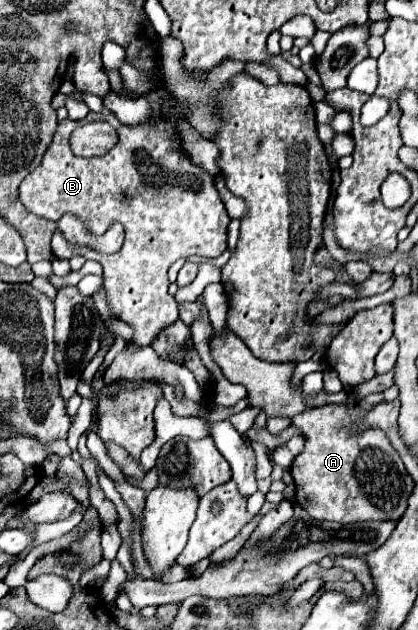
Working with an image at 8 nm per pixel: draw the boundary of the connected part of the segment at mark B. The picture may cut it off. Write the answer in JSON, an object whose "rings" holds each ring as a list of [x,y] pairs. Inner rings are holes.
{"rings":[[[167,99],[160,100],[157,105],[159,113],[155,118],[143,125],[137,125],[137,127],[123,125],[117,119],[117,115],[113,111],[109,111],[105,105],[99,113],[89,111],[89,115],[81,121],[63,119],[57,125],[53,143],[45,151],[43,161],[39,163],[39,167],[33,173],[29,173],[23,179],[23,183],[19,187],[21,203],[27,207],[27,211],[35,213],[37,217],[43,217],[49,221],[59,221],[65,213],[71,213],[71,215],[79,217],[85,223],[87,231],[93,235],[105,233],[113,223],[121,223],[125,227],[125,243],[123,243],[121,251],[117,251],[115,255],[103,255],[103,253],[97,253],[89,247],[71,245],[59,233],[53,235],[51,249],[53,249],[53,255],[59,259],[71,259],[75,255],[81,255],[85,259],[93,259],[103,265],[103,289],[107,293],[109,311],[113,317],[117,317],[133,327],[131,341],[139,343],[139,345],[149,345],[161,329],[169,327],[179,317],[177,315],[177,301],[167,291],[169,289],[167,269],[177,259],[181,259],[181,257],[185,259],[189,255],[219,257],[227,249],[227,227],[231,223],[231,217],[227,215],[227,209],[225,209],[225,205],[219,197],[219,191],[215,187],[215,177],[209,175],[205,169],[191,163],[191,159],[181,151],[178,129],[165,119],[165,115],[174,105],[181,120],[186,121],[187,108],[178,99],[175,103],[169,102]],[[89,121],[107,121],[113,127],[119,127],[117,145],[103,157],[85,159],[85,157],[73,155],[73,151],[69,149],[69,133],[75,127],[85,125]]]}

